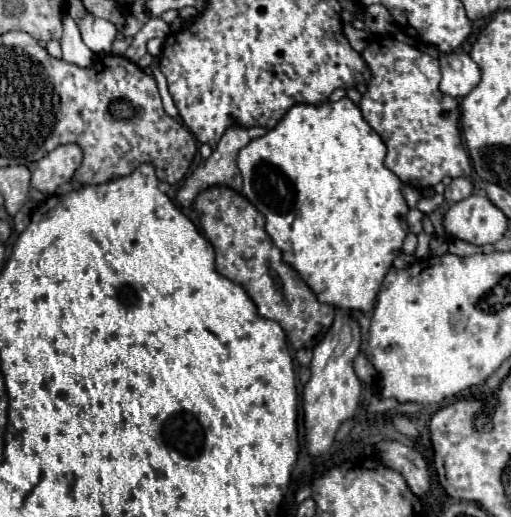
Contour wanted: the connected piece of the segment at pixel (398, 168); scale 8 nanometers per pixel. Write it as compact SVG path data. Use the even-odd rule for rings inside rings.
M394 37L370 41L362 57L372 71L372 79L368 91L362 95L360 111L388 147L386 167L404 185L416 189L434 187L444 177L470 177L472 165L462 147L462 139L458 137L458 101L450 95L446 101L446 95L438 89L438 59L400 43Z

